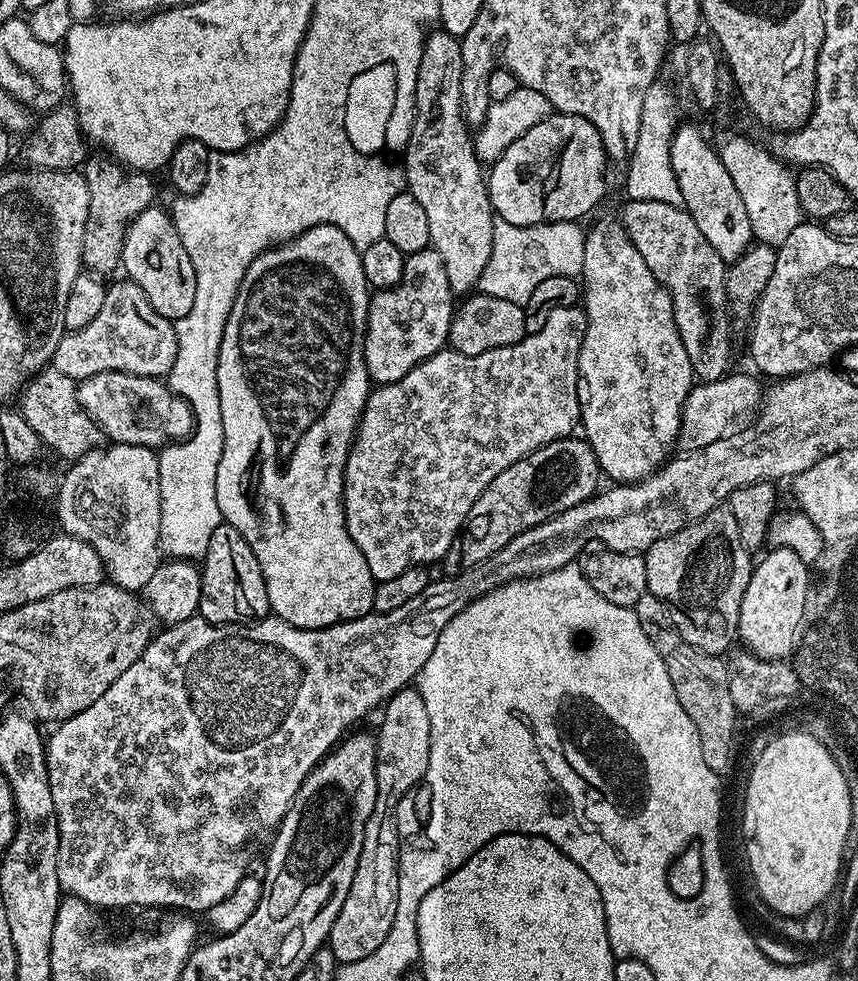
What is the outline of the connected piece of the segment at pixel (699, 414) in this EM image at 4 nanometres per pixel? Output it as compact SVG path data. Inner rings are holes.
M733 371L720 380L693 383L680 415L678 444L684 452L696 452L727 436L752 427L762 403L762 387L755 375Z

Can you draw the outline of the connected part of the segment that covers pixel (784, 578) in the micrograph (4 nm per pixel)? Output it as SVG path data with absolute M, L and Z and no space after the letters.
M786 548L765 551L755 561L746 594L742 594L738 636L742 644L744 640L743 647L764 660L787 661L796 651L809 587L810 568L798 554Z

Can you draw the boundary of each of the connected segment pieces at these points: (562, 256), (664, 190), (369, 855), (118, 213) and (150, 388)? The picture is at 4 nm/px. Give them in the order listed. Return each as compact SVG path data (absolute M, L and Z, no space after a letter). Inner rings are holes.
M497 218L494 222L494 246L490 246L490 260L486 262L486 273L494 273L496 265L504 264L507 260L512 264L522 263L524 251L527 250L529 244L530 247L536 248L532 260L540 264L539 278L579 277L584 270L584 238L586 235L585 229L583 227L580 229L580 226L579 223L570 220L557 220L554 227L544 224L514 226L510 222ZM552 228L564 232L564 237L560 241L556 241L556 232Z
M663 82L650 86L642 102L642 126L638 134L638 146L630 153L632 165L628 168L628 196L634 200L657 200L677 206L683 205L682 190L678 190L678 178L670 166L670 142L678 127L676 100Z
M409 686L398 690L383 705L383 712L384 717L380 720L380 732L378 731L376 736L376 801L374 802L374 810L370 814L370 822L366 822L366 834L362 838L362 854L358 854L358 870L354 870L354 882L350 882L350 894L346 894L346 902L342 902L342 910L338 910L338 918L334 918L334 926L330 926L330 934L326 941L326 947L331 950L334 958L340 964L359 962L362 958L368 960L370 954L374 954L374 950L378 950L378 946L382 946L382 942L386 942L386 934L390 934L390 926L394 926L394 914L397 912L396 907L398 906L398 870L400 869L400 839L396 829L396 812L400 809L402 801L424 779L430 762L430 717L426 714L426 702L422 702L419 687Z
M104 152L91 153L82 171L89 191L89 209L86 231L82 236L81 263L87 271L107 276L121 265L122 246L132 220L155 203L155 179L149 173L125 168L120 161Z
M103 372L79 381L76 393L86 414L111 443L141 444L159 450L192 435L194 421L190 406L181 396L173 394L163 379L129 372ZM143 408L144 420L140 417Z

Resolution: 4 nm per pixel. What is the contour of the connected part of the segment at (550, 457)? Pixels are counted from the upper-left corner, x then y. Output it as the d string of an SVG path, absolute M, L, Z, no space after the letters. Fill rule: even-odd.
M565 438L543 444L529 456L523 456L521 460L514 462L514 466L506 466L506 470L502 470L502 474L498 474L498 478L494 478L494 482L490 482L490 486L486 486L486 490L482 490L482 494L474 502L466 522L460 527L460 533L456 535L450 550L443 558L443 575L448 578L461 576L464 572L471 572L487 565L484 563L491 556L499 557L499 552L511 540L518 539L523 532L528 532L531 528L532 531L539 529L541 524L554 519L559 512L570 510L596 495L601 487L600 480L602 481L602 473L598 458L588 441L583 438Z

